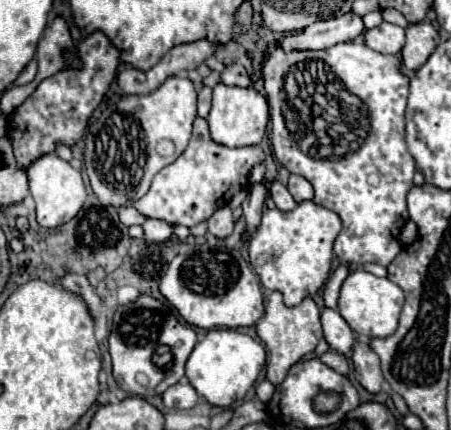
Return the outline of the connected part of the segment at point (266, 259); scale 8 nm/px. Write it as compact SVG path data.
M301 202L291 212L273 208L263 214L257 232L249 238L249 260L267 290L281 292L285 306L297 306L327 282L331 272L333 240L339 230L339 216L315 202Z

